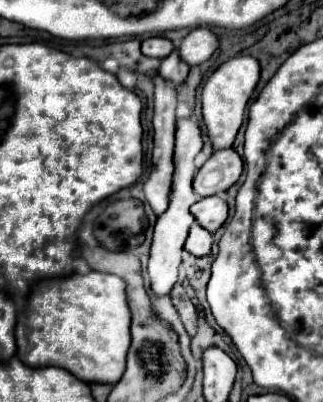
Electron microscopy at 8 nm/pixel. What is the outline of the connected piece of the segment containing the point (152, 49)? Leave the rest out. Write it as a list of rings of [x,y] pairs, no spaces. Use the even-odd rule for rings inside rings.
[[[151,36],[151,38],[145,38],[141,42],[141,52],[145,56],[153,56],[153,58],[165,58],[167,54],[171,54],[173,50],[173,44],[171,40],[163,38],[163,36]]]

